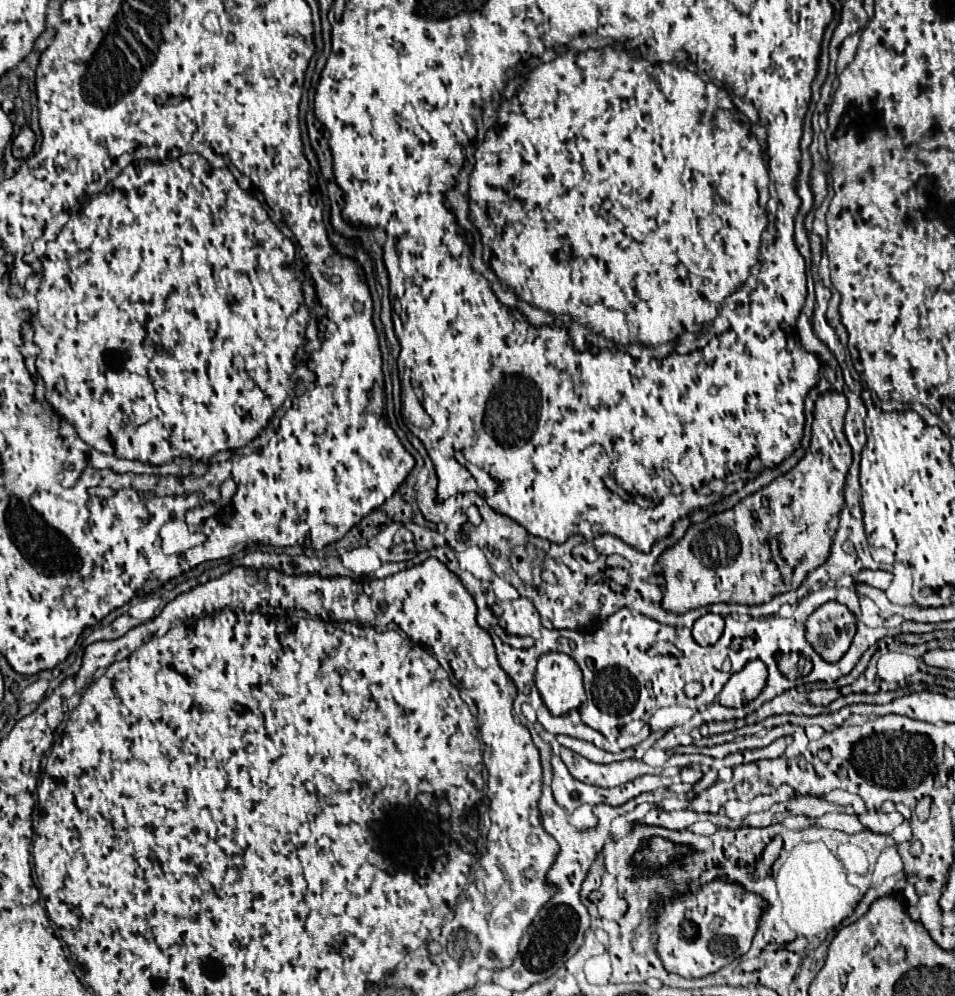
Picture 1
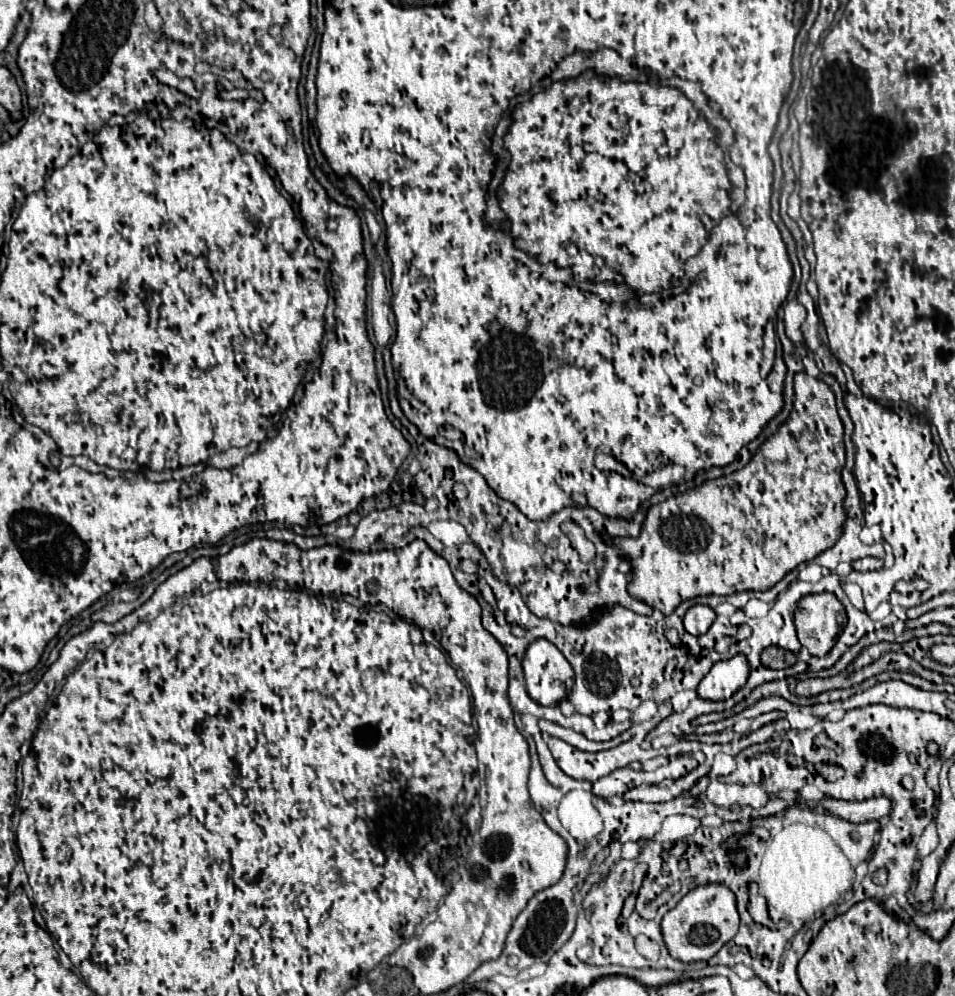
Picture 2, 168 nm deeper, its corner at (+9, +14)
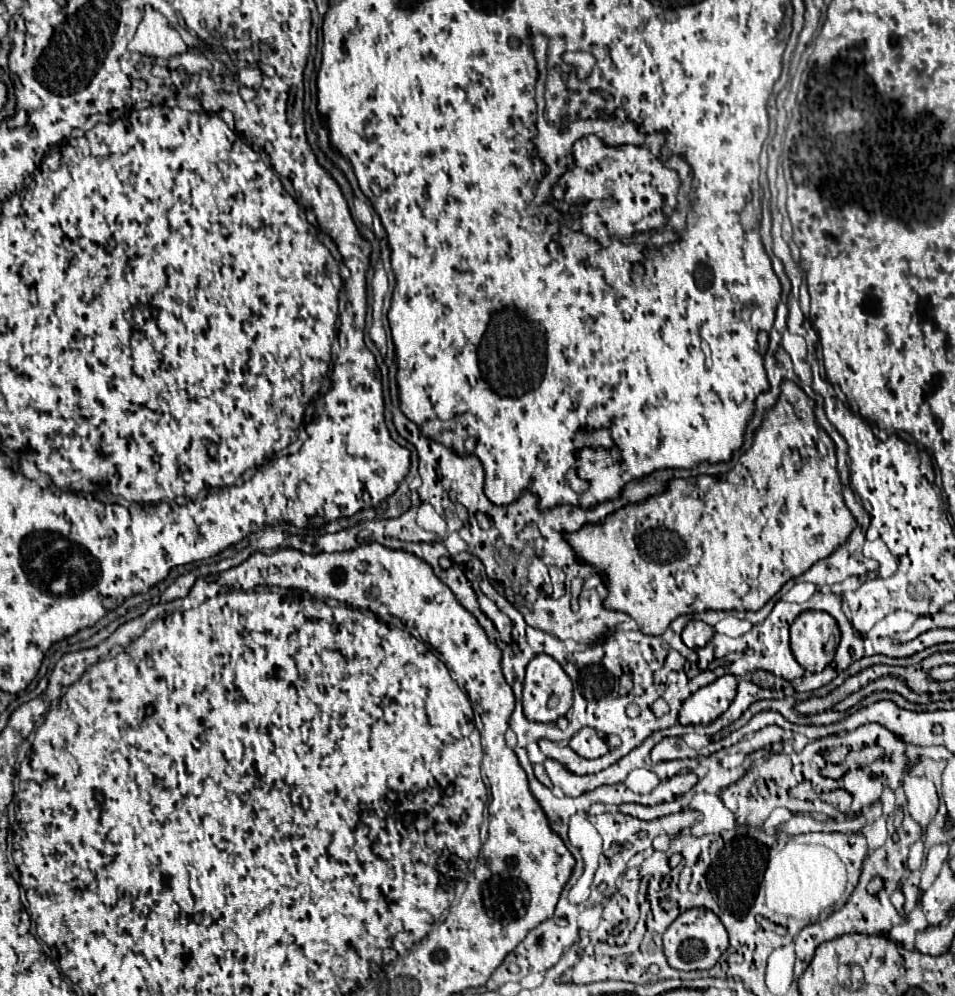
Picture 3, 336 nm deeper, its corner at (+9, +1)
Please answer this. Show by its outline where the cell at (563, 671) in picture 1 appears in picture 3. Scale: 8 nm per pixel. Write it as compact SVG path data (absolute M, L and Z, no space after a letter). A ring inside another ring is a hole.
M537 655L527 665L525 681L523 681L523 711L529 721L551 723L565 715L573 705L573 683L561 665L549 655Z

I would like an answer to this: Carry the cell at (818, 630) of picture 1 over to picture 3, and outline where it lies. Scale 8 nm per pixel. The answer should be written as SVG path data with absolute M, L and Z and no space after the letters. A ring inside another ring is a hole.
M803 611L791 625L791 651L807 671L823 671L835 657L837 621L825 611Z

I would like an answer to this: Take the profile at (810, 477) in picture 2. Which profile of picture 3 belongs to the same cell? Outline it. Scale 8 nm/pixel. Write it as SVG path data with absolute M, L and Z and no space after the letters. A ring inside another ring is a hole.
M783 381L781 397L779 397L777 405L771 411L767 411L761 429L757 429L757 433L755 433L753 447L745 455L741 455L741 459L729 473L725 473L721 477L703 475L703 477L691 477L691 479L675 479L675 481L671 481L667 493L663 493L659 497L651 497L649 501L633 505L633 507L625 507L621 513L611 515L603 525L585 525L581 531L567 535L567 541L573 545L573 549L581 561L587 561L587 563L603 569L605 581L609 587L609 595L605 599L607 609L615 609L615 611L623 611L623 613L631 615L645 635L661 635L671 625L671 621L677 619L679 615L699 613L699 611L707 611L707 609L721 609L721 611L731 611L731 609L757 611L757 609L761 609L789 579L803 575L811 565L829 557L839 545L843 545L849 539L855 525L857 523L841 495L841 479L839 479L839 471L837 471L835 443L815 421L815 401L809 399L805 395L805 391L799 385L795 385L793 381Z

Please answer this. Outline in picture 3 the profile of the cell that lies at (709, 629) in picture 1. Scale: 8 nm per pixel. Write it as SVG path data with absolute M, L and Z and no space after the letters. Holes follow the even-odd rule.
M689 621L683 629L683 643L689 647L689 649L699 649L699 647L705 647L709 643L709 639L713 637L715 629L703 621Z

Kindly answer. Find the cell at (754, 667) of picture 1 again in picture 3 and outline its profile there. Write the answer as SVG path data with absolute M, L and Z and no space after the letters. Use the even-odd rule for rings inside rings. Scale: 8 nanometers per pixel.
M723 675L713 683L695 691L681 707L679 723L681 725L707 725L715 721L737 695L737 677Z

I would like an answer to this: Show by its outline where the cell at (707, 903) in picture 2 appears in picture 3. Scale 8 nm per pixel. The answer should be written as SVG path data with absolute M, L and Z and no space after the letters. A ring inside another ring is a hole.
M705 907L687 909L681 913L665 931L663 935L663 951L673 969L679 971L695 971L695 969L711 969L721 953L729 947L729 933L723 927L721 919Z

